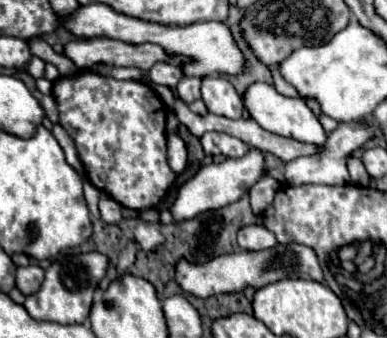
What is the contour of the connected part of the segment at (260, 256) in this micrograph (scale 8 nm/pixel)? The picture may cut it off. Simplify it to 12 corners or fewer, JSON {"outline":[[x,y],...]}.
{"outline":[[313,249],[267,251],[175,263],[185,293],[209,299],[279,279],[323,281]]}

